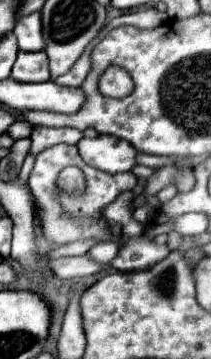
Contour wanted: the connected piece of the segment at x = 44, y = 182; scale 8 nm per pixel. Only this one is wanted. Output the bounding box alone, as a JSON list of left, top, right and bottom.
[28,145,138,245]

